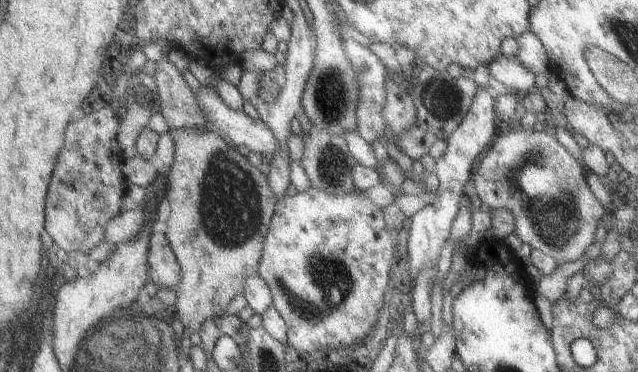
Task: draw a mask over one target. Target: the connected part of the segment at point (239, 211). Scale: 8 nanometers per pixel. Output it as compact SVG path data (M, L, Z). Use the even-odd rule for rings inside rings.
M170 128L167 132L172 138L174 149L172 163L170 164L168 170L166 170L167 187L165 189L165 194L163 195L164 199L168 201L168 207L170 207L170 212L166 220L165 236L168 240L170 249L175 255L181 273L181 280L175 289L175 302L173 305L177 309L177 315L180 318L183 327L188 329L190 332L198 332L200 327L202 327L202 323L204 323L206 319L212 320L214 315L222 317L222 311L224 311L224 308L226 308L228 303L232 301L232 298L243 293L245 279L248 276L257 273L257 263L261 256L263 237L266 233L270 218L273 214L275 203L277 202L278 198L268 187L268 182L265 175L262 174L257 167L254 167L248 163L246 156L244 157L237 152L236 149L231 147L229 142L220 135L215 134L212 131L208 131L208 129L197 131L196 129L191 130L190 128Z

